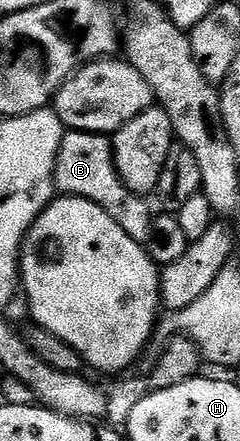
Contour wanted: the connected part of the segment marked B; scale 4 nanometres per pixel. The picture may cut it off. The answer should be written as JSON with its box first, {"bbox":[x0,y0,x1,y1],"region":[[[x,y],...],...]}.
{"bbox":[54,130,154,245],"region":[[[71,130],[63,134],[54,162],[54,189],[63,196],[87,199],[100,205],[100,209],[104,209],[104,213],[108,213],[108,217],[112,217],[112,221],[116,221],[116,225],[120,225],[120,229],[132,237],[132,241],[143,245],[148,241],[154,224],[151,204],[124,185],[114,165],[113,142],[106,135]]]}

